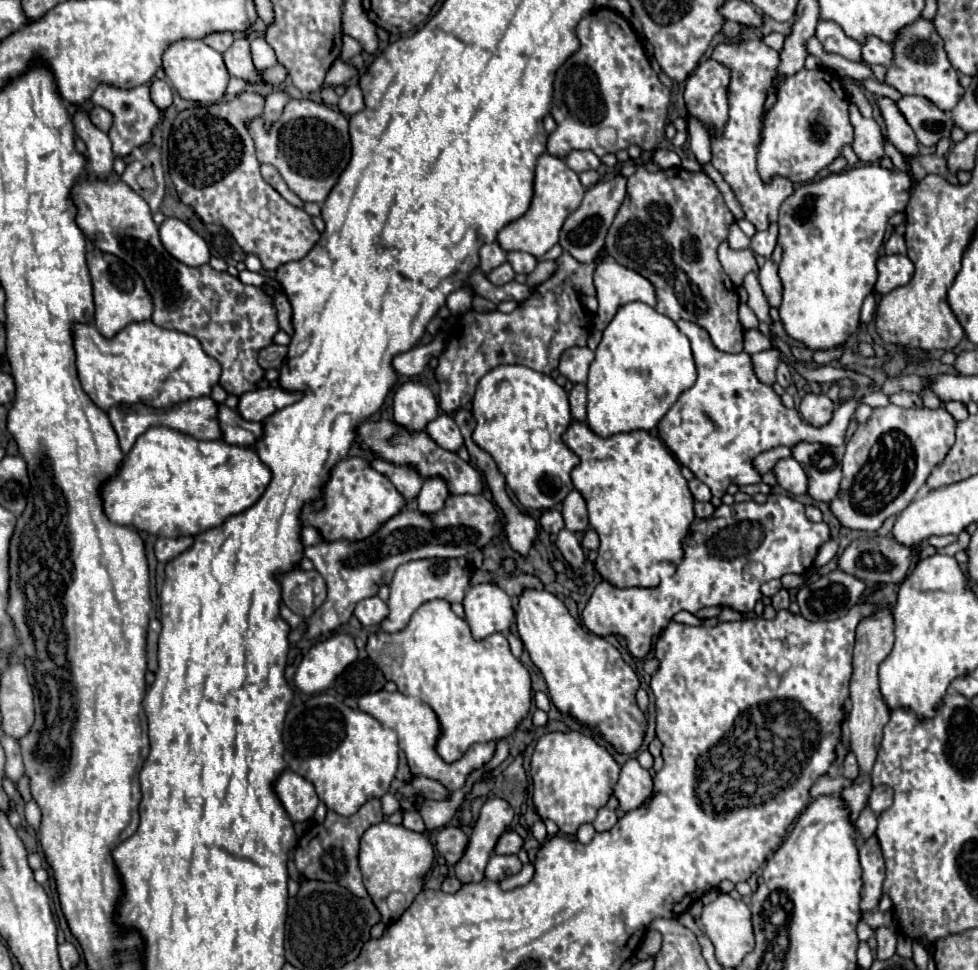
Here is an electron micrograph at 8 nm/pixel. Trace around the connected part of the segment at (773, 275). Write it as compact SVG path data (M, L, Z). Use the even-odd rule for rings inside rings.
M776 246L776 250L772 252L772 256L764 262L764 266L758 272L760 286L762 286L762 290L764 290L770 306L774 306L774 308L778 308L780 300L782 300L782 282L780 282L780 276L778 276L780 258L782 258L782 248Z

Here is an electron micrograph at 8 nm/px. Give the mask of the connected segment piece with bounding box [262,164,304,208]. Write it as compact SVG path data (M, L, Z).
M264 164L262 166L262 178L286 200L286 202L290 202L292 206L296 206L296 208L304 208L304 202L294 194L294 192L290 192L288 190L288 186L284 184L284 180L280 178L280 174L278 174L278 170L276 168L272 168L272 166L268 166L268 164Z

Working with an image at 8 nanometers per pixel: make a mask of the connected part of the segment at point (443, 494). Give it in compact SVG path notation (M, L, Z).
M428 478L418 494L418 510L422 514L436 514L444 508L450 492L442 478Z

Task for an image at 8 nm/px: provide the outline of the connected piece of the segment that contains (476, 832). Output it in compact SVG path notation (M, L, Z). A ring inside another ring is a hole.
M490 798L482 806L468 840L468 848L454 866L454 874L462 884L480 882L484 878L484 868L492 856L492 848L496 848L496 840L510 826L512 818L514 812L506 800Z

